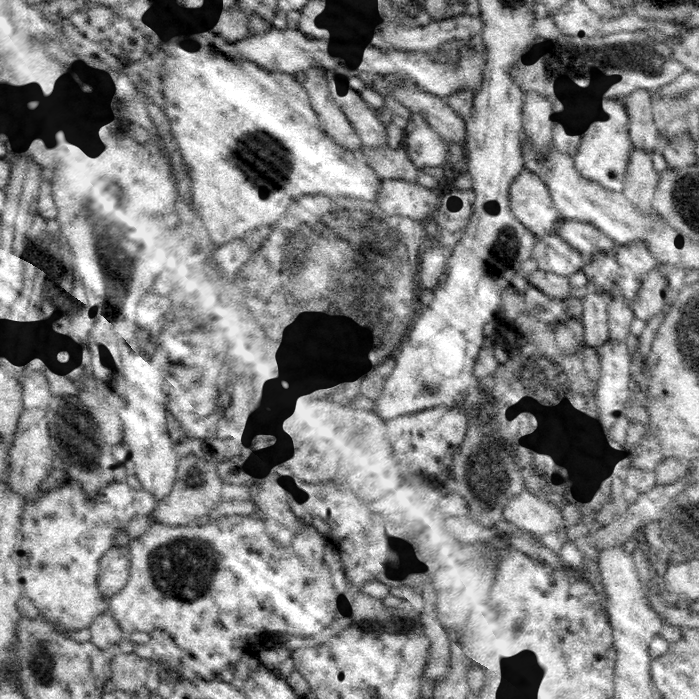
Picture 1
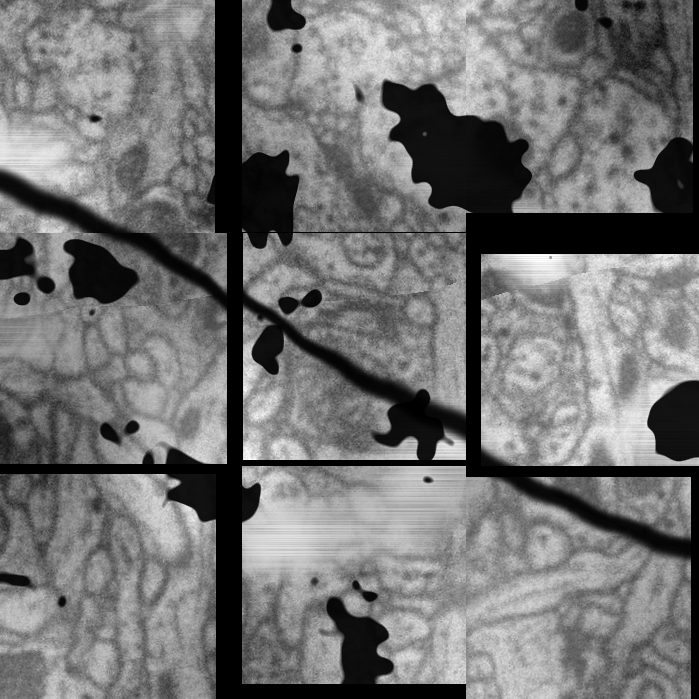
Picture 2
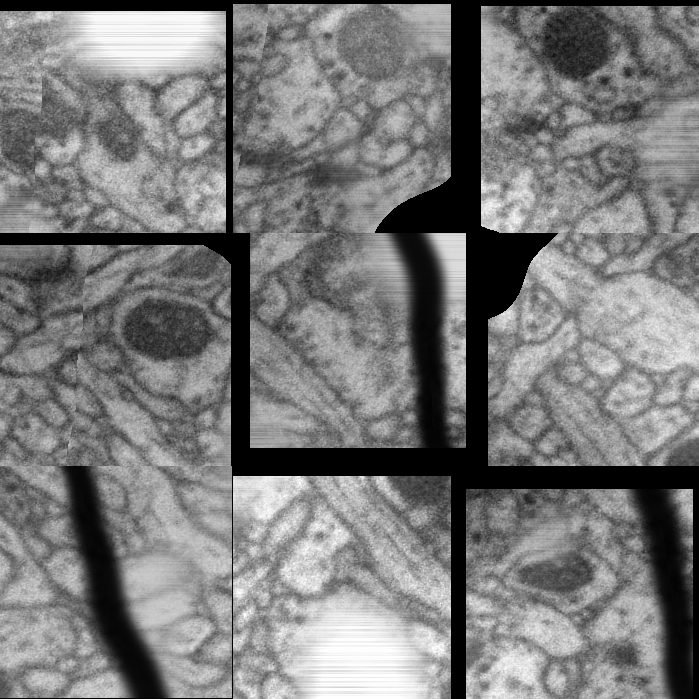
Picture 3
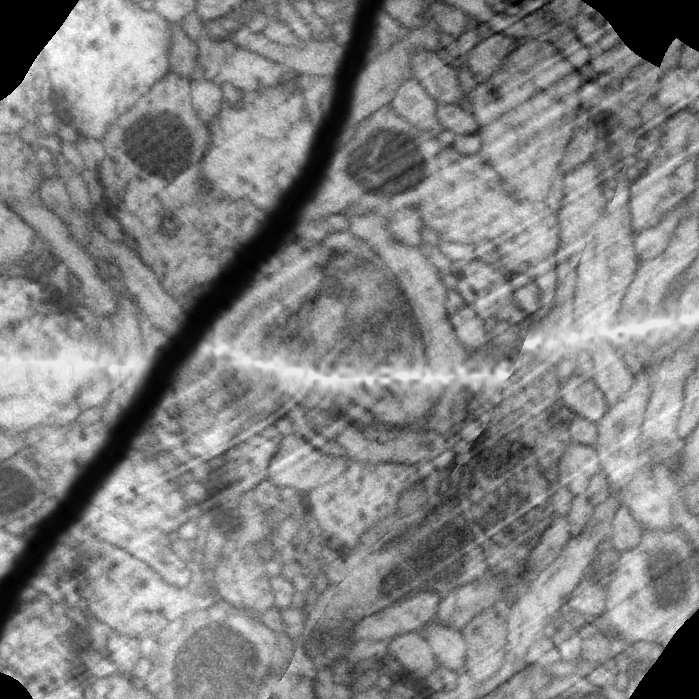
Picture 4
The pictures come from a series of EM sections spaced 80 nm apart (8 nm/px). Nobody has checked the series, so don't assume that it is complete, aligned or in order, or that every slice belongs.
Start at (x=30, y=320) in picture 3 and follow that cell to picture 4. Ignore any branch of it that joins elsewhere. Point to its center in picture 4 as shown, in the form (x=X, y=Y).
(x=698, y=388)

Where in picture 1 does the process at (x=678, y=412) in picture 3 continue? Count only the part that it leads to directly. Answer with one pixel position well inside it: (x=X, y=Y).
(x=373, y=133)

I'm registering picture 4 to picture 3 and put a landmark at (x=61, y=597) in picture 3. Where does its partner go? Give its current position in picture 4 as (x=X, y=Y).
(x=510, y=220)

